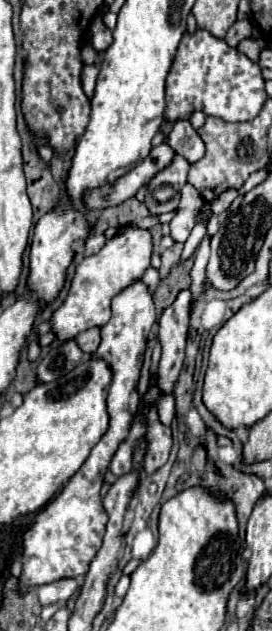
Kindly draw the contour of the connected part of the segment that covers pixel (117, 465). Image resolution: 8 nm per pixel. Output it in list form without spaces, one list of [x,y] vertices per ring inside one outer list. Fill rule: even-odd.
[[[121,442],[113,460],[111,460],[111,466],[109,470],[115,474],[115,476],[125,476],[129,474],[133,468],[133,444],[131,442]]]

